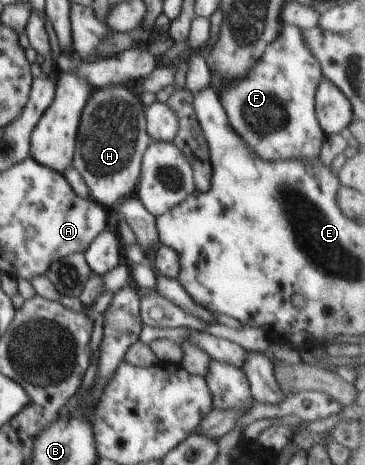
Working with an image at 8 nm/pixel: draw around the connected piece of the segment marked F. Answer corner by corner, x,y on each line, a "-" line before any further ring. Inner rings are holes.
282,23
280,35
266,47
266,51
246,77
222,85
219,100
228,115
232,129
242,137
242,141
246,141
246,145
262,161
300,159
300,161
314,162
320,155
325,136
315,114
316,89
322,78
320,64
308,49
302,29

